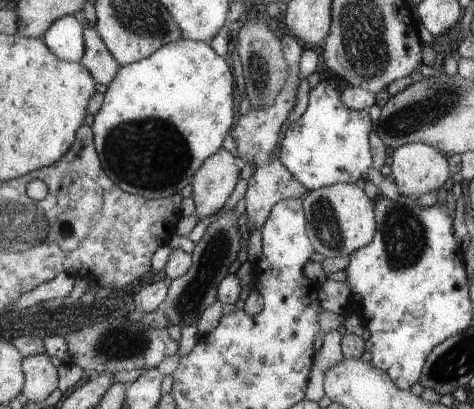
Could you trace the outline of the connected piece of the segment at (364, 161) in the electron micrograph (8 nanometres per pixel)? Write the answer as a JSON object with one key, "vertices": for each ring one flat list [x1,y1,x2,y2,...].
{"vertices":[[320,80,309,92,305,113,286,129,280,145,279,160,308,192,337,183,355,184,358,179,368,181,366,171,372,165,368,135,374,127,368,112,346,107,336,85]]}

